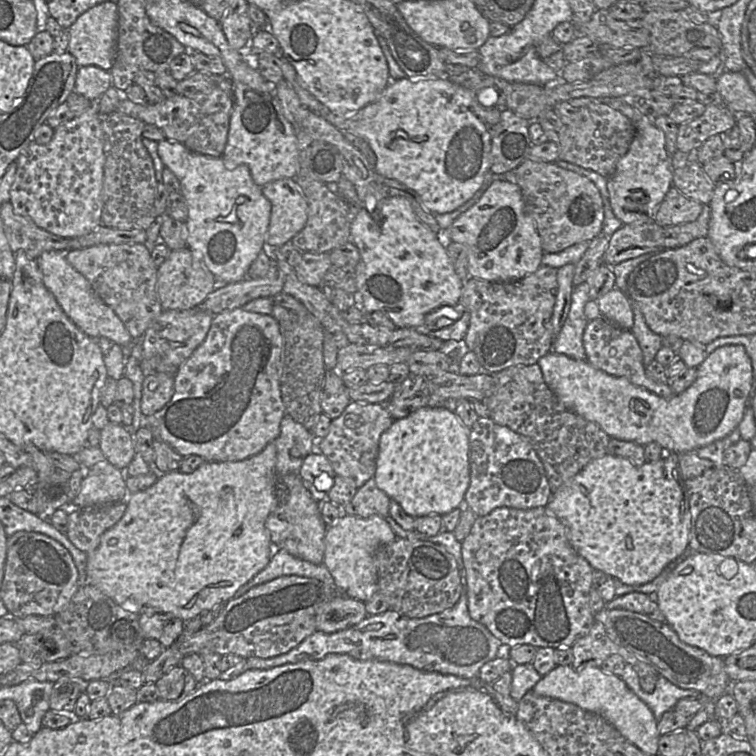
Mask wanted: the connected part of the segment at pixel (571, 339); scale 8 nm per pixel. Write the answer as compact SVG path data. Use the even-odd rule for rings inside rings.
M584 282L573 288L568 316L552 343L552 350L576 360L586 360L583 335L589 322L584 308L589 301L589 285Z

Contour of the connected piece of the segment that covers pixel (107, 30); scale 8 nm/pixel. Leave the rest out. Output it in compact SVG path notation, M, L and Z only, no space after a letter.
M106 1L90 8L69 27L70 40L67 48L79 67L97 66L103 70L112 69L117 46L118 12L117 4Z

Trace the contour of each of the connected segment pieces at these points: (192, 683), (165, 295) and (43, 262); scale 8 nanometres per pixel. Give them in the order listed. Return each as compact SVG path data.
M181 665L171 668L156 681L158 699L176 700L194 691L198 682L192 674Z
M187 246L171 250L157 269L157 291L163 310L186 310L200 305L215 290L215 277Z
M45 251L36 260L43 274L45 286L55 296L66 315L81 331L95 339L106 337L116 344L131 345L133 348L134 339L122 320L94 291L87 278L67 261L65 252Z

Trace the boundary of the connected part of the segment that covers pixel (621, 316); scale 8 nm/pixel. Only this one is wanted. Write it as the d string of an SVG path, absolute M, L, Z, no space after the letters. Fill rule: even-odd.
M615 287L596 302L603 317L620 328L631 330L633 311L631 300L626 293Z

